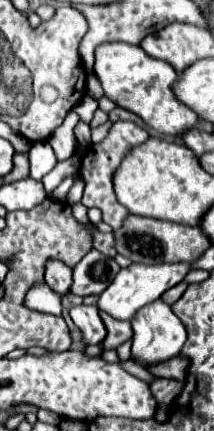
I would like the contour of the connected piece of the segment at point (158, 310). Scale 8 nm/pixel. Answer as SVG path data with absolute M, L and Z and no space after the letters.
M162 299L156 303L150 303L148 307L142 307L136 313L136 319L132 319L134 329L134 343L132 343L132 359L138 363L160 363L180 353L184 341L186 341L186 329L182 321L174 315L172 307L166 305Z

